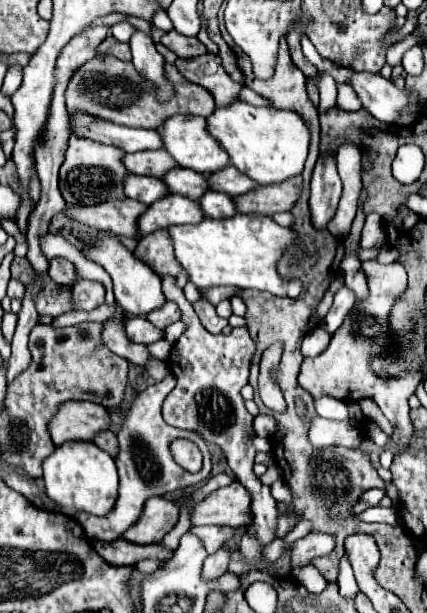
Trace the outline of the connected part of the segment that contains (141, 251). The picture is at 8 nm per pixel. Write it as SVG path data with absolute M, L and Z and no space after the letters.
M159 229L155 233L145 235L137 243L135 255L139 259L143 259L145 263L149 263L157 273L167 273L167 275L177 277L179 287L185 287L185 283L189 281L187 271L183 271L183 267L175 259L173 241L171 241L171 235L167 229Z

